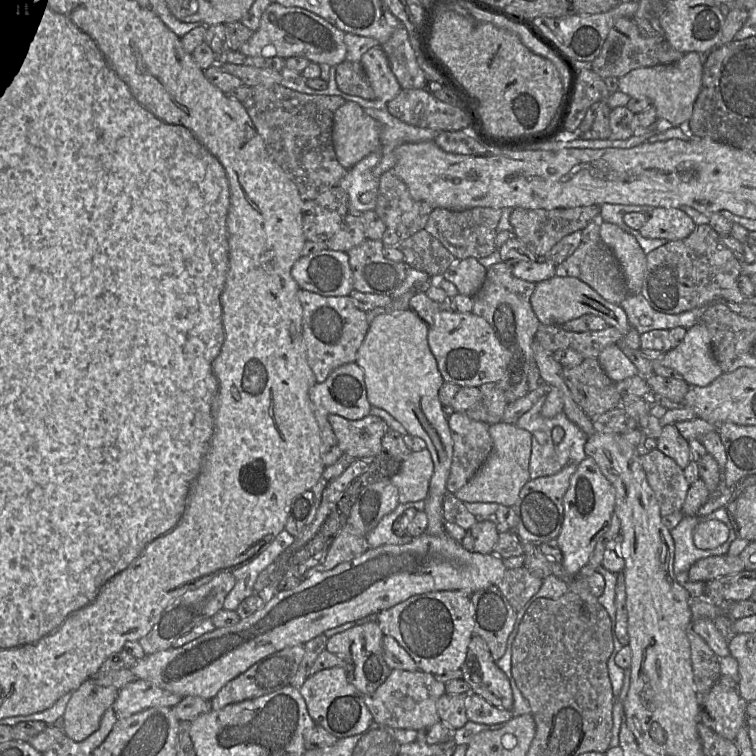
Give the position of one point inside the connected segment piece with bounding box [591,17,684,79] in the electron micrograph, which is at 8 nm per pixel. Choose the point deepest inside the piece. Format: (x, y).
(624, 49)

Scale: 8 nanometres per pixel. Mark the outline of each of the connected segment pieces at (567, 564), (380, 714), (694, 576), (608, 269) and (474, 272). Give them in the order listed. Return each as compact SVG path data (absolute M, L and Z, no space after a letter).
M587 456L577 465L563 497L564 518L556 538L562 552L562 566L570 575L577 575L590 559L597 542L609 529L615 507L615 489L603 475L595 460Z
M393 669L386 680L372 694L363 695L363 698L374 723L386 725L393 729L418 731L441 722L436 703L444 694L446 694L445 684L436 681L432 674L420 670Z
M728 554L708 556L698 560L688 570L689 580L692 582L708 582L722 576L732 575L745 570L739 556Z
M599 213L599 216L594 217L581 230L582 239L578 248L565 261L556 266L556 275L559 277L578 278L588 284L606 301L620 305L629 292L617 258L600 237L599 229L603 222Z
M468 257L451 264L444 272L443 278L453 283L460 294L472 298L482 287L486 272L487 269L478 259Z

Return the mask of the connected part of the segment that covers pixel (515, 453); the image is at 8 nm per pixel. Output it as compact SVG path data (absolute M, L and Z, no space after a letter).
M502 421L490 425L489 434L493 441L493 447L488 458L467 484L453 494L464 503L495 502L503 506L513 507L521 488L530 479L532 435L527 430L518 428L515 424Z

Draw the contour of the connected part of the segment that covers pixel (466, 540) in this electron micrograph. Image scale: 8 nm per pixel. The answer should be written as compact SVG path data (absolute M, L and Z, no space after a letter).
M478 518L477 522L466 531L461 544L470 552L494 554L498 537L499 526L493 518Z

